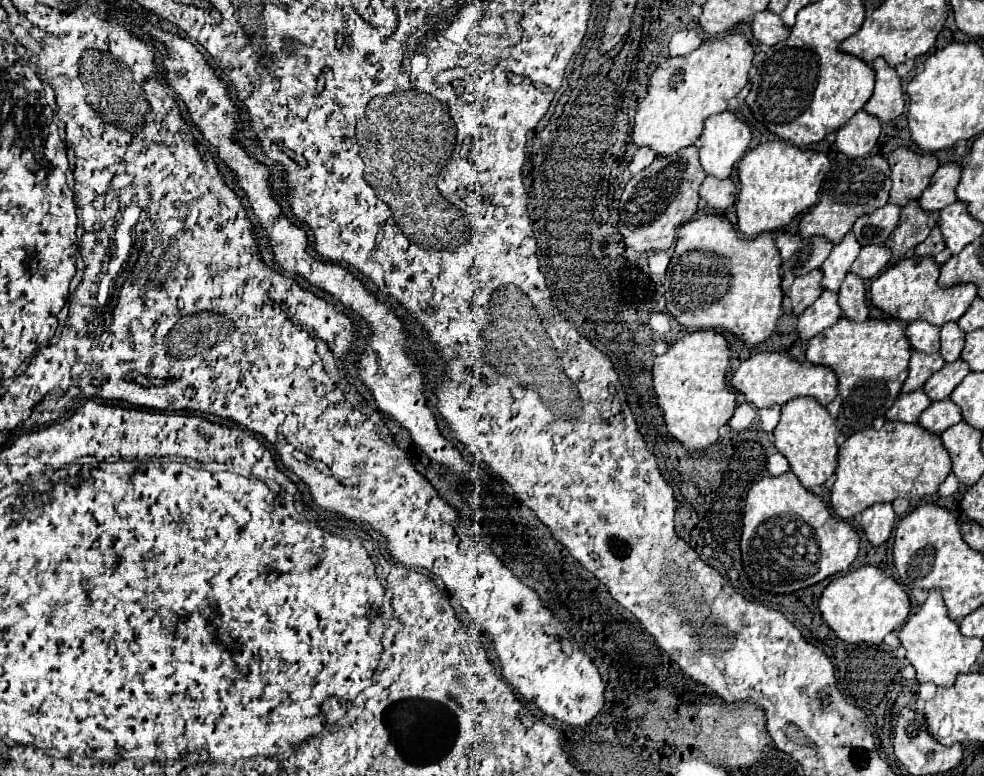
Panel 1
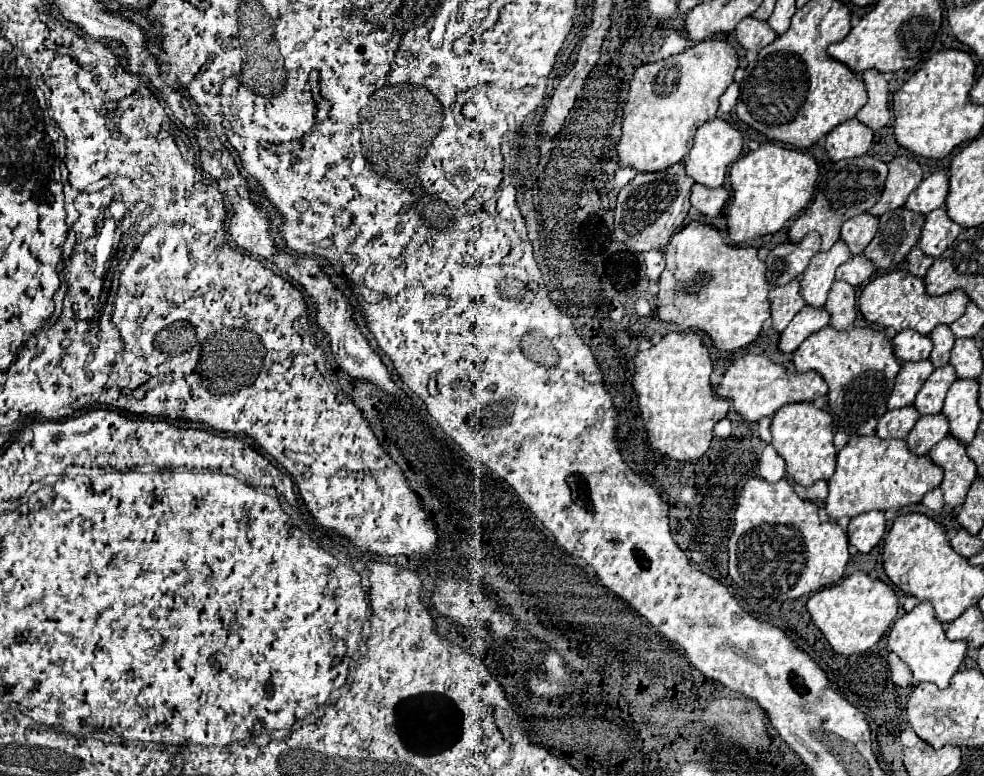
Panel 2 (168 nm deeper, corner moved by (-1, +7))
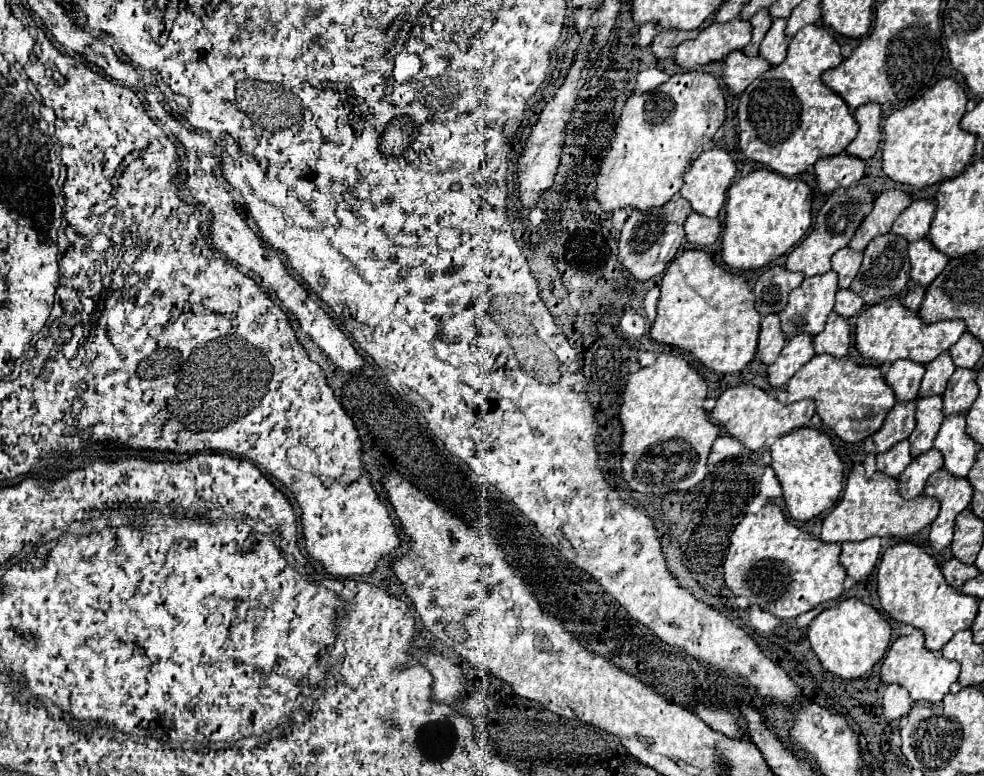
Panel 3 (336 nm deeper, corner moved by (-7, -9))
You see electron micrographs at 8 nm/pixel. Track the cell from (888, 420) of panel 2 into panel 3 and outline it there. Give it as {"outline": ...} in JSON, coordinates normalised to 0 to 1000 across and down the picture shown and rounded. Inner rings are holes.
{"outline":[[[916,567],[910,577],[903,577],[901,582],[891,585],[891,606],[912,616],[920,601],[926,595],[926,580],[924,580],[924,567]]]}

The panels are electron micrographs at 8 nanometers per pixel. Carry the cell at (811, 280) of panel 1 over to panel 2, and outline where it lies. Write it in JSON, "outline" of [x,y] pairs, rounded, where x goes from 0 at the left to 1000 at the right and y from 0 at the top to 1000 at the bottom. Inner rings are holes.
{"outline":[[[804,361],[798,369],[790,369],[782,376],[784,392],[784,423],[796,428],[806,407],[818,394],[816,384],[812,381],[812,361]]]}

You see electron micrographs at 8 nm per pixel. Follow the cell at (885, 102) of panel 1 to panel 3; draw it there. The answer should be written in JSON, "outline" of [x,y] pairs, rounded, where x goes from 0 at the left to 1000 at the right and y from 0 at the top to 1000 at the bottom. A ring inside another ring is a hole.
{"outline":[[[885,131],[885,134],[877,134],[875,139],[871,139],[869,144],[869,155],[873,157],[873,173],[869,175],[869,180],[861,188],[861,196],[871,201],[871,204],[885,204],[891,198],[895,180],[897,180],[897,170],[895,170],[895,134]]]}

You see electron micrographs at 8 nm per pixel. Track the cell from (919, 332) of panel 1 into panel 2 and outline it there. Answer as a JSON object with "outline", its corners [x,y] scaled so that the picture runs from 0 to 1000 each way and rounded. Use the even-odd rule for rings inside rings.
{"outline":[[[914,428],[908,436],[908,454],[916,466],[942,464],[946,454],[946,436],[934,433],[934,428]]]}

